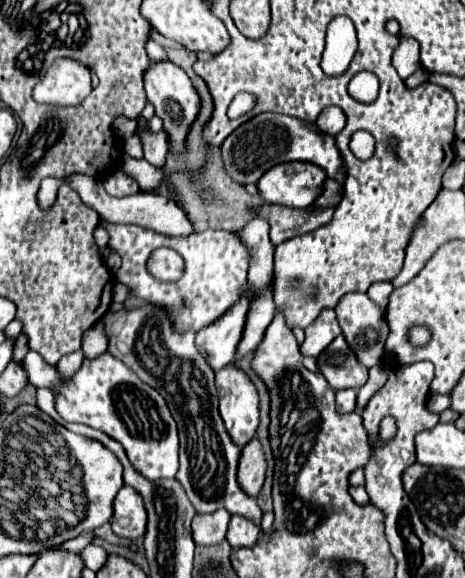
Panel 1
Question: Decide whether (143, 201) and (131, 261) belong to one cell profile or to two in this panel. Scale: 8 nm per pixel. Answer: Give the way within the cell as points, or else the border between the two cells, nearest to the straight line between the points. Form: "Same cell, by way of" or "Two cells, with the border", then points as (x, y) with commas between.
Two cells, with the border (101, 219), (106, 219), (108, 222), (113, 223), (133, 224), (153, 230), (158, 232), (158, 234), (164, 234), (167, 237), (176, 238)

